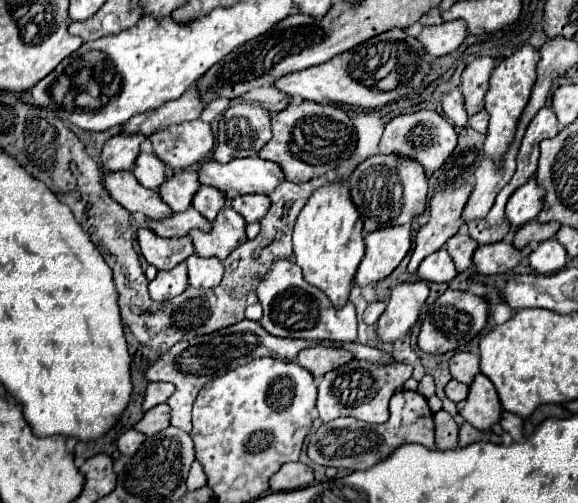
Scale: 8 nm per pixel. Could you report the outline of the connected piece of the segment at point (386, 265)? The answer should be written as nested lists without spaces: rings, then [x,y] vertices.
[[[409,225],[377,229],[373,233],[367,233],[365,245],[365,257],[355,275],[355,283],[359,287],[377,283],[391,275],[391,271],[411,249],[411,229]]]

